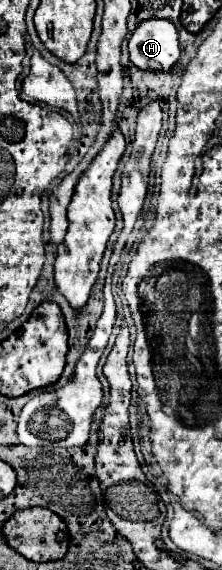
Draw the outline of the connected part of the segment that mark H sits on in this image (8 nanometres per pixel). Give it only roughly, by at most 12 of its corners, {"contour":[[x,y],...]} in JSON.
{"contour":[[163,18],[139,22],[129,62],[167,72],[179,54],[177,28]]}

